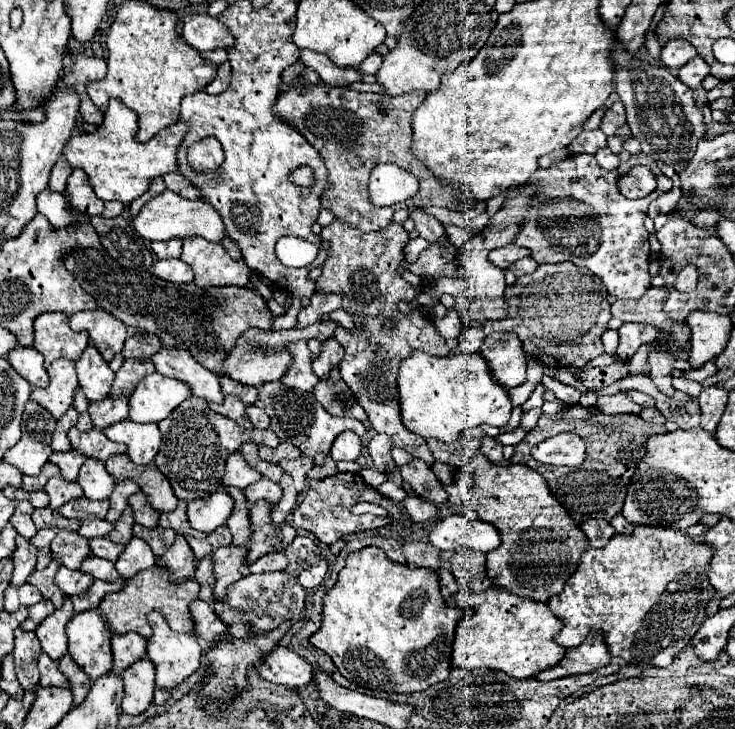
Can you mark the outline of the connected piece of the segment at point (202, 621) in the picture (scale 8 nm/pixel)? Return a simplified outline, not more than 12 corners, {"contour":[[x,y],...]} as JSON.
{"contour":[[195,599],[189,609],[197,623],[195,635],[213,643],[229,625],[209,603]]}

